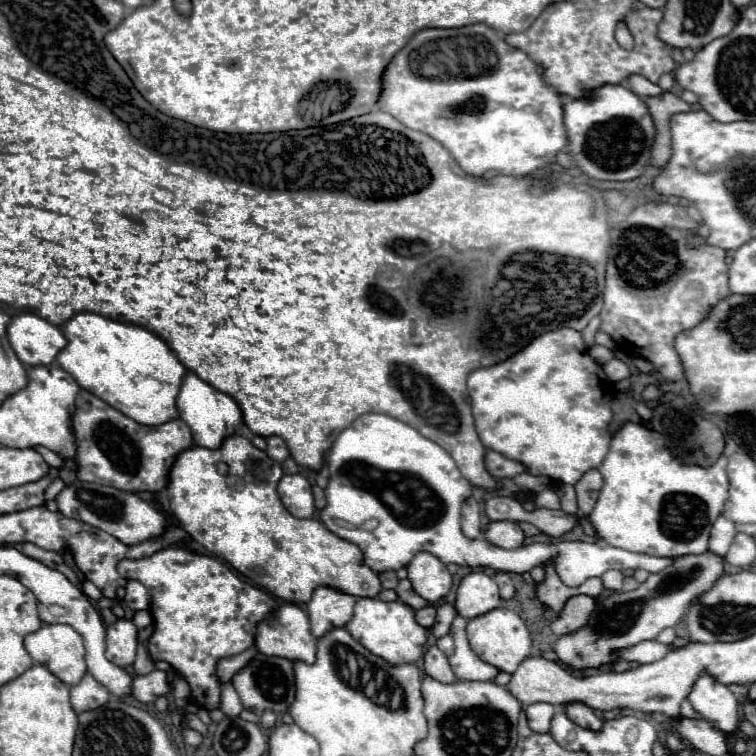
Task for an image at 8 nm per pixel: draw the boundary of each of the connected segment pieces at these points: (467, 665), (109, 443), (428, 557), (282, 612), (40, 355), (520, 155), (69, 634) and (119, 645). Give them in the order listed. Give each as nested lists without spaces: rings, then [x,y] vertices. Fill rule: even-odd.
[[[454,618],[448,636],[438,638],[436,646],[450,658],[450,666],[460,680],[494,680],[498,668],[480,662],[480,658],[470,650],[466,638],[466,618]]]
[[[80,390],[78,394],[72,428],[76,438],[74,460],[78,464],[78,480],[106,484],[128,492],[160,492],[166,486],[166,474],[176,454],[192,446],[190,428],[180,418],[160,426],[142,426],[88,390]],[[82,402],[90,402],[92,408],[82,410]]]
[[[420,552],[408,564],[408,580],[414,586],[414,592],[426,598],[428,602],[442,600],[452,588],[452,574],[446,564],[442,564],[434,554]]]
[[[284,602],[278,608],[272,610],[272,614],[258,622],[256,628],[256,646],[262,654],[270,656],[280,656],[286,660],[302,660],[302,662],[314,662],[316,658],[316,638],[310,634],[310,624],[308,624],[308,614],[298,606]]]
[[[32,312],[14,316],[6,328],[6,336],[24,366],[52,364],[58,352],[66,346],[60,328]]]
[[[472,24],[472,26],[464,26],[464,28],[426,28],[420,30],[418,34],[414,34],[414,38],[394,56],[394,60],[390,62],[390,66],[386,68],[386,74],[382,76],[382,98],[378,102],[378,110],[392,114],[394,118],[398,118],[404,126],[412,128],[412,130],[422,130],[424,134],[430,134],[432,138],[436,138],[440,144],[444,144],[450,154],[456,158],[456,162],[460,164],[460,168],[466,174],[472,176],[482,176],[486,170],[496,170],[500,174],[506,176],[526,176],[538,168],[544,168],[552,162],[556,162],[556,154],[566,148],[568,144],[568,136],[566,136],[566,126],[564,126],[564,104],[560,98],[560,92],[556,92],[550,84],[544,82],[544,70],[532,62],[522,50],[512,48],[506,44],[504,36],[498,34],[494,28],[486,26],[486,24]]]
[[[42,624],[40,630],[36,630],[36,632],[32,632],[32,634],[28,634],[24,638],[24,648],[32,656],[34,664],[46,666],[56,678],[60,678],[68,686],[78,684],[86,674],[82,636],[72,626],[66,626],[66,624]]]
[[[120,618],[116,624],[108,626],[106,634],[106,658],[114,662],[116,666],[130,666],[136,658],[138,648],[138,628],[126,620]]]

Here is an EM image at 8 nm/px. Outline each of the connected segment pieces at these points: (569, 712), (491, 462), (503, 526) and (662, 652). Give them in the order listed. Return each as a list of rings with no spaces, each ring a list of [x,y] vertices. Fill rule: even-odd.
[[[570,702],[570,704],[564,704],[562,710],[566,712],[566,716],[580,724],[580,726],[586,726],[590,730],[600,730],[602,728],[602,720],[594,714],[594,710],[582,702]]]
[[[494,450],[486,452],[486,468],[496,478],[514,478],[516,474],[526,472],[524,464],[520,464],[516,460],[510,460],[510,458],[502,456],[500,452],[494,452]]]
[[[492,522],[484,536],[502,548],[520,548],[524,544],[524,532],[516,522]]]
[[[656,640],[640,642],[638,646],[634,646],[634,650],[626,650],[626,654],[622,654],[622,660],[648,664],[648,662],[656,662],[658,658],[664,658],[668,654],[668,650],[670,650],[670,646],[660,644]]]

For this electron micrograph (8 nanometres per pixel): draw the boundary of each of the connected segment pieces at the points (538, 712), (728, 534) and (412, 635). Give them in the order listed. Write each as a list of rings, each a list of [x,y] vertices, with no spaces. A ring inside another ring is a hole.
[[[530,704],[526,708],[526,714],[528,714],[528,722],[530,722],[530,728],[534,732],[548,732],[550,728],[550,722],[552,722],[552,716],[556,714],[556,706],[554,704]]]
[[[718,516],[718,520],[712,526],[712,532],[710,532],[708,550],[714,552],[714,554],[718,554],[718,556],[724,556],[726,550],[730,548],[730,542],[734,540],[734,536],[736,536],[734,524],[728,518]]]
[[[358,598],[354,606],[354,616],[346,624],[346,630],[372,654],[386,658],[386,662],[416,662],[424,654],[426,630],[420,624],[416,624],[414,610],[400,600],[382,602],[380,598]]]

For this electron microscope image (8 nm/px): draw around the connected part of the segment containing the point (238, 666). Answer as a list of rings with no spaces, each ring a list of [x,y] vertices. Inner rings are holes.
[[[248,648],[246,652],[242,654],[236,654],[236,656],[230,656],[230,658],[222,658],[218,660],[216,664],[216,674],[220,678],[220,682],[230,682],[232,676],[242,670],[242,666],[246,666],[246,662],[256,654],[256,648]]]

